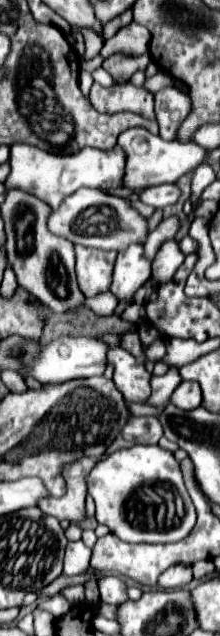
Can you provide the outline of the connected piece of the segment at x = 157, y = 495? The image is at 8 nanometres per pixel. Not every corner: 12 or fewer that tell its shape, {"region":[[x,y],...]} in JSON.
{"region":[[159,445],[87,475],[97,521],[129,543],[195,525],[179,463]]}

